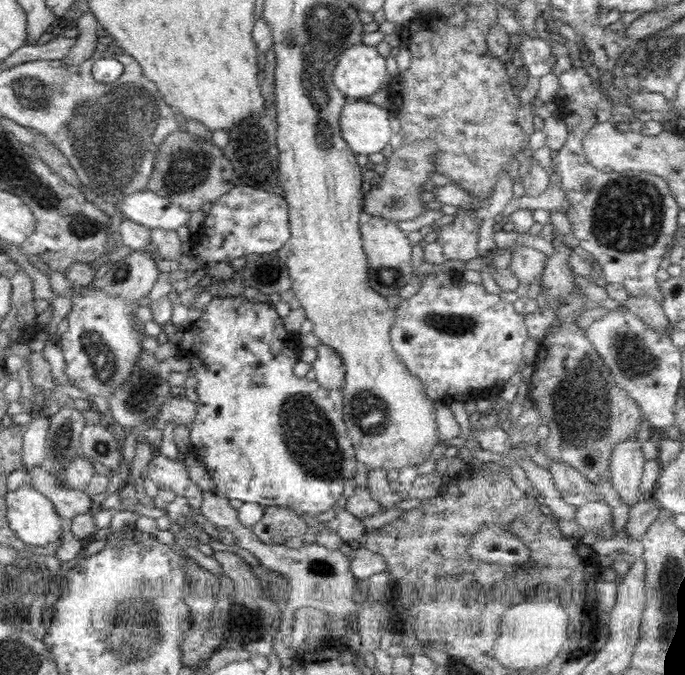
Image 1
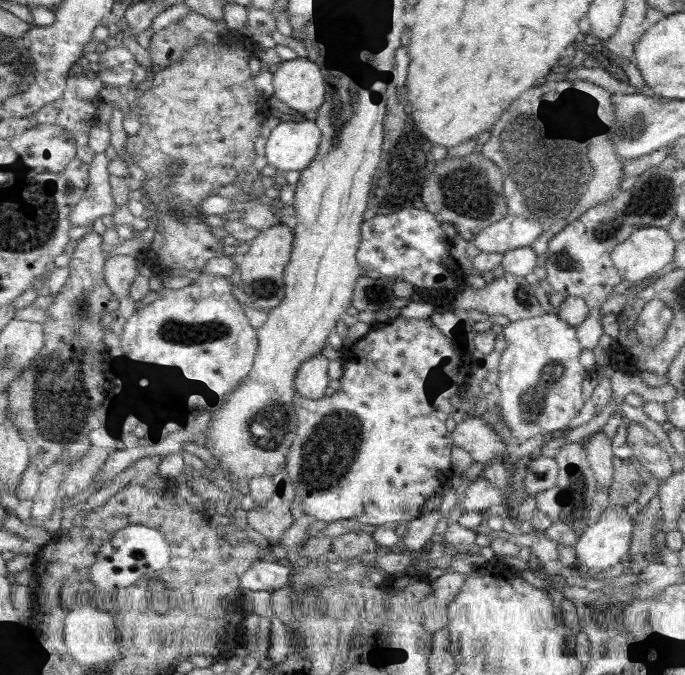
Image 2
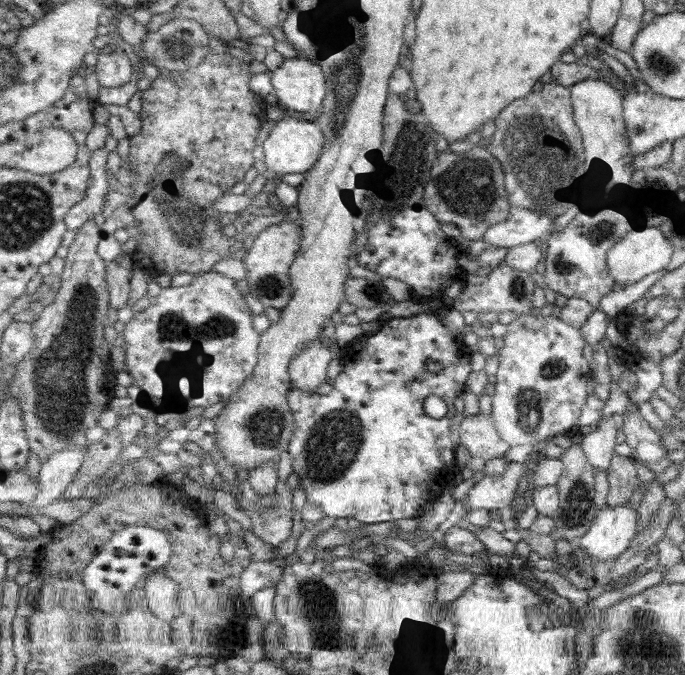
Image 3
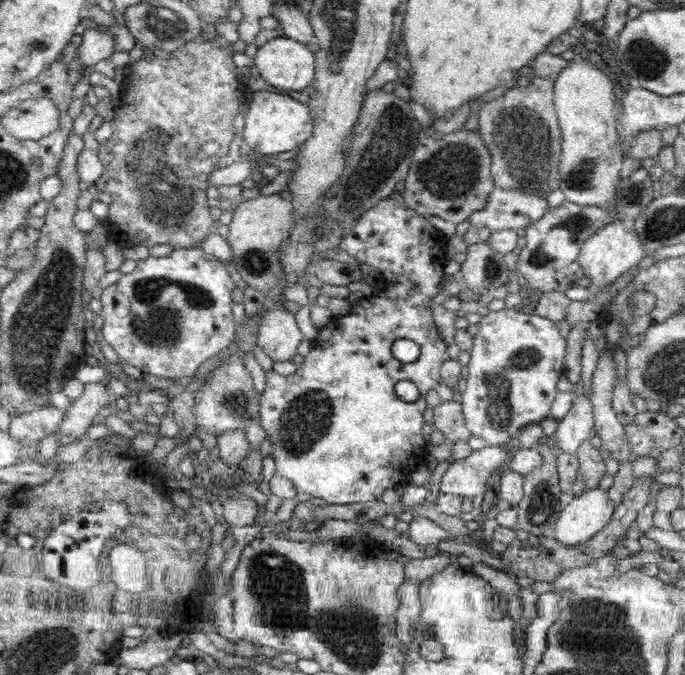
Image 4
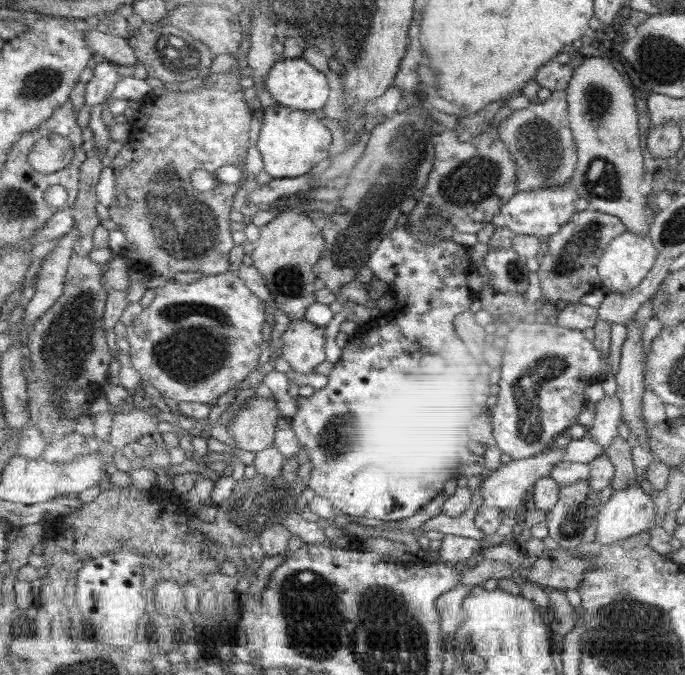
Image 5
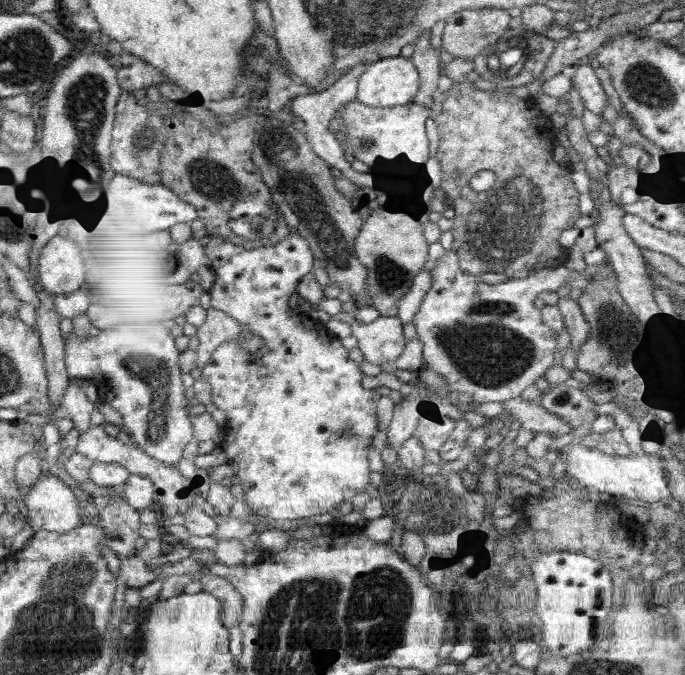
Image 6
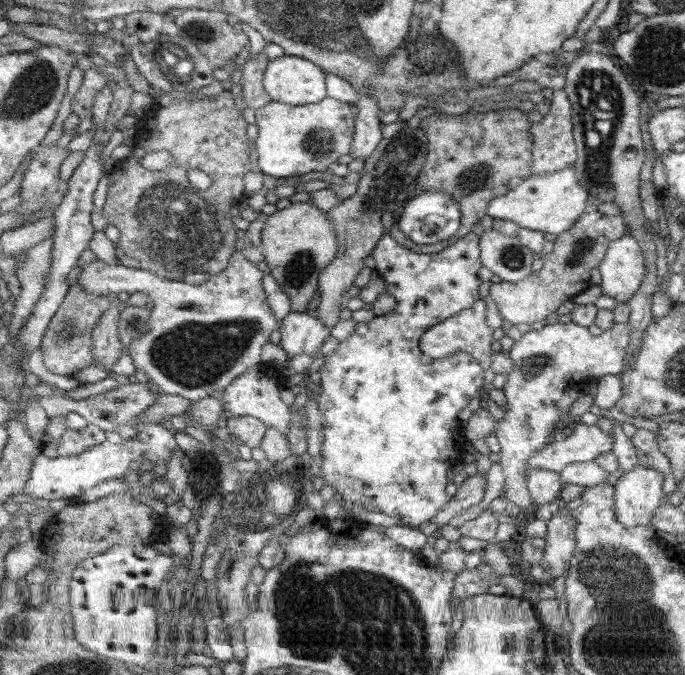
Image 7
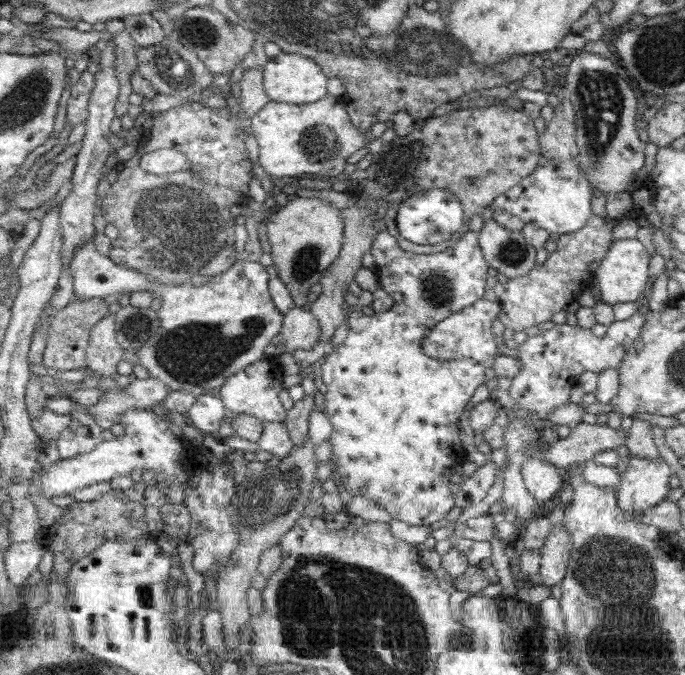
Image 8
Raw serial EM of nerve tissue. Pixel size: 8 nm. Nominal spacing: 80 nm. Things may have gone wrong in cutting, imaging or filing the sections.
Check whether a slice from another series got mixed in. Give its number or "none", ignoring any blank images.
none

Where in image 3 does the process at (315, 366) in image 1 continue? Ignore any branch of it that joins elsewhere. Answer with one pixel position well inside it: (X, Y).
(310, 368)

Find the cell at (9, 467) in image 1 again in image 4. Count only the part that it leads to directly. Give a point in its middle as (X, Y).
(593, 468)

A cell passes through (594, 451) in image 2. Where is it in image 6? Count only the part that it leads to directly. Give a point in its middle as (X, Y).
(74, 404)

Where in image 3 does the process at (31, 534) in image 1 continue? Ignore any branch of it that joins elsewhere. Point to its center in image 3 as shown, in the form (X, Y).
(609, 539)

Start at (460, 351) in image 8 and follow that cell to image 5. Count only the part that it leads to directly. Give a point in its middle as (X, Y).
(474, 335)

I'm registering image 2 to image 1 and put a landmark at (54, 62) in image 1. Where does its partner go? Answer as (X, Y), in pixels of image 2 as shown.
(605, 96)

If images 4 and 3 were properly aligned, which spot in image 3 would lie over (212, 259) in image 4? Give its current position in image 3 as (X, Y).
(235, 284)

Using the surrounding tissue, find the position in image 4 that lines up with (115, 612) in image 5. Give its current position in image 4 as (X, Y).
(77, 581)

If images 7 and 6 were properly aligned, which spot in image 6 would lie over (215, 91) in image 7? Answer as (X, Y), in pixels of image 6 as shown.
(469, 91)

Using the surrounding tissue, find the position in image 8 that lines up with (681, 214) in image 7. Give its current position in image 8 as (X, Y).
(681, 214)

